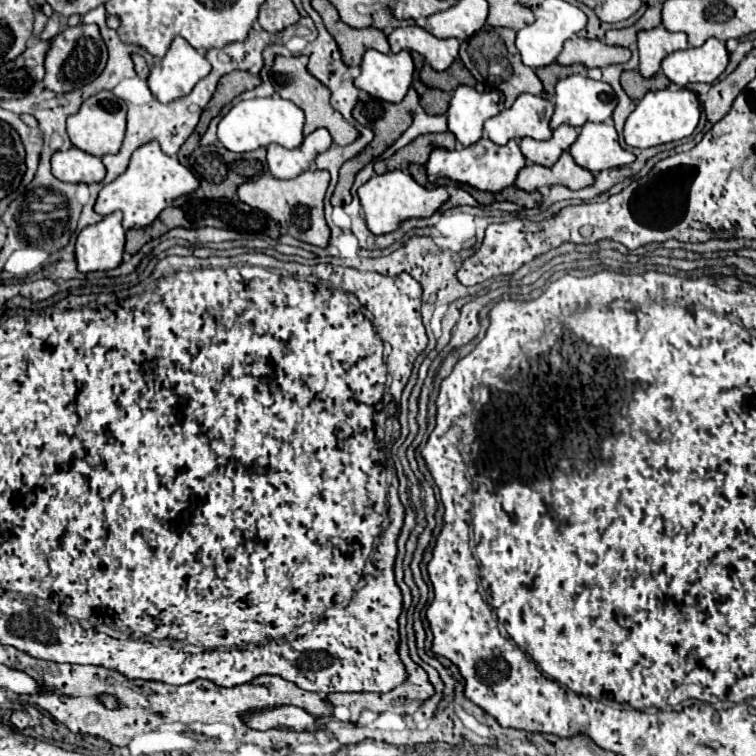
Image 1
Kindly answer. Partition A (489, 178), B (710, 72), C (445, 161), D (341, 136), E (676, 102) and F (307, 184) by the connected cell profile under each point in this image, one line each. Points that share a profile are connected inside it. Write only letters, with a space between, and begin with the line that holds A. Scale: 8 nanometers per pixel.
A C
B
D
E
F

